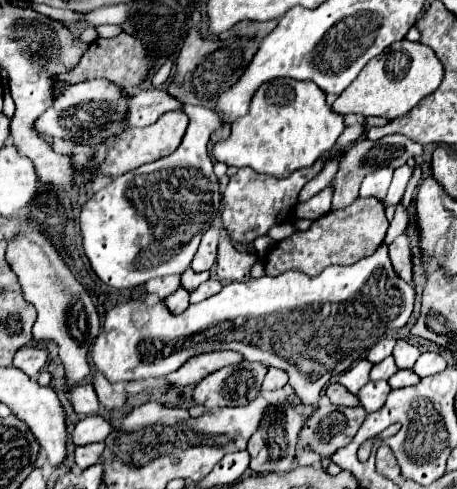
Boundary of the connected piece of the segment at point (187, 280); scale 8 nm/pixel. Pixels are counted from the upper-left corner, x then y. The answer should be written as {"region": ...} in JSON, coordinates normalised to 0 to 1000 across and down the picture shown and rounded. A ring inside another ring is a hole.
{"region":[[[409,550],[400,562],[396,562],[396,583],[418,599],[418,595],[427,595],[444,575],[453,575],[457,571],[457,554],[449,554],[449,558],[427,558],[422,550]]]}

